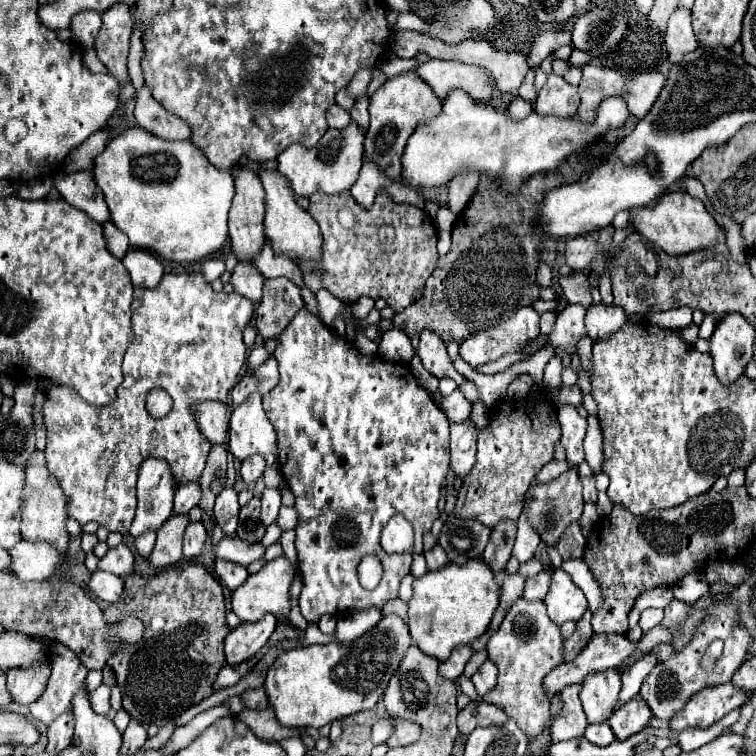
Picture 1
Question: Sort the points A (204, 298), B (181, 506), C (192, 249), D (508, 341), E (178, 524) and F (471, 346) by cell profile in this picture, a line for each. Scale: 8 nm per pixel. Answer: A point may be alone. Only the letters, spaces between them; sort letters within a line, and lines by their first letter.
A
B
C
D F
E

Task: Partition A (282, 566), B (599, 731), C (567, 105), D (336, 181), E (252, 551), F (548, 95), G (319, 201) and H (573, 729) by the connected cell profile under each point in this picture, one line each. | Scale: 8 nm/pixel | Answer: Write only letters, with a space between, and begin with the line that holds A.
A
B
C F
D
E
G
H

